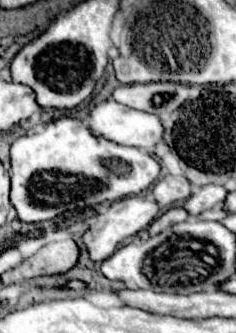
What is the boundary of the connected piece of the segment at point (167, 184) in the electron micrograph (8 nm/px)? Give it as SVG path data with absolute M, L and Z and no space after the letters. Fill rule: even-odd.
M165 175L153 187L153 197L161 205L161 209L171 203L183 203L191 195L191 183L185 175Z

